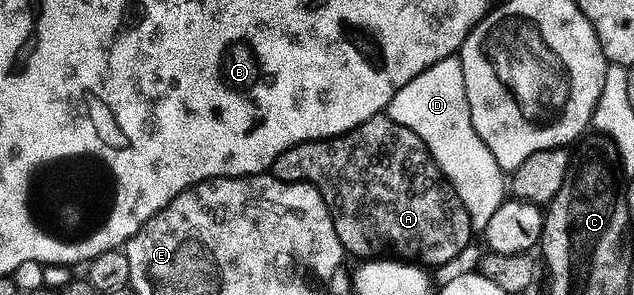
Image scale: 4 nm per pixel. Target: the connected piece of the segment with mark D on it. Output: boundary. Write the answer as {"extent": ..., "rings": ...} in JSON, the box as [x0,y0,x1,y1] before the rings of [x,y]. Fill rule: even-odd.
{"extent":[386,57,509,232],"rings":[[[458,57],[446,58],[426,70],[417,80],[405,84],[388,104],[386,117],[397,124],[417,132],[429,148],[443,177],[450,182],[457,196],[465,204],[471,217],[471,229],[486,232],[489,220],[493,220],[497,208],[509,198],[508,175],[497,164],[493,152],[477,136],[473,128],[473,116],[469,112],[469,100],[465,92],[463,66]]]}

